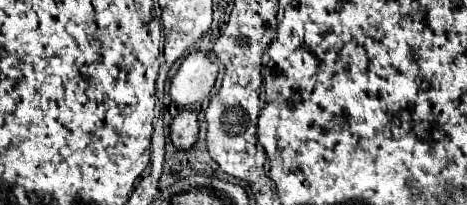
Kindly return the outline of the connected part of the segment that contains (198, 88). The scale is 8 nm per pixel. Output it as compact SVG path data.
M193 50L181 62L177 74L171 80L169 94L177 106L201 104L213 90L217 80L217 64L213 64L203 52Z

